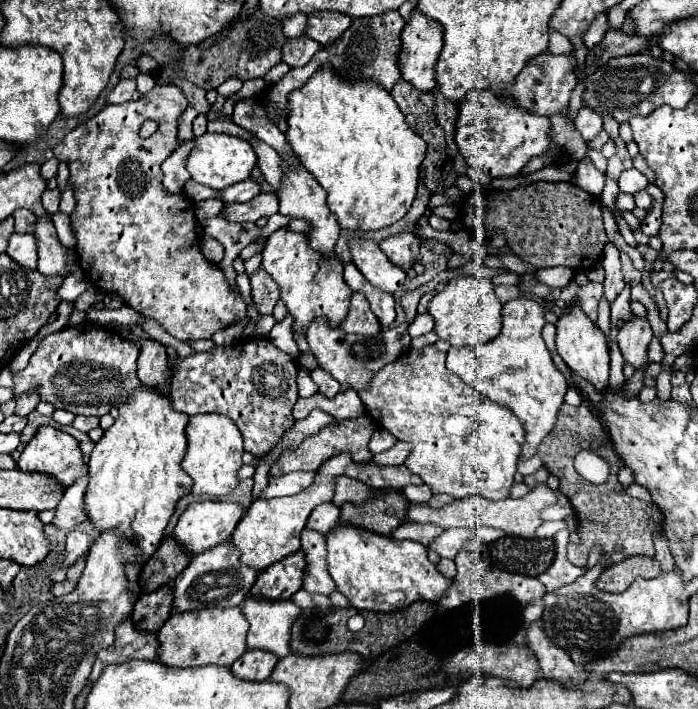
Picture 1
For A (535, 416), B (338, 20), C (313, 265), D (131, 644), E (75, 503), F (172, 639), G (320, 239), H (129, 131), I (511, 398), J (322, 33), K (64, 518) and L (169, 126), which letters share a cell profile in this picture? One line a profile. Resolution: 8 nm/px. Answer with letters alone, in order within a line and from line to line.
A I
B J
C
D
E K
F
G
H L

